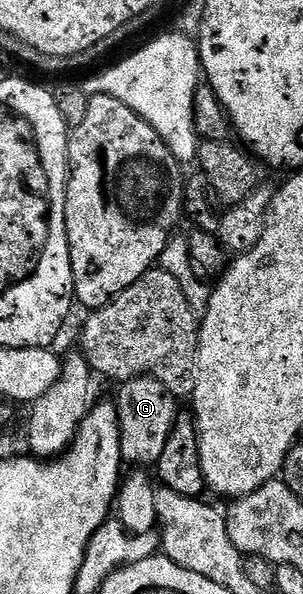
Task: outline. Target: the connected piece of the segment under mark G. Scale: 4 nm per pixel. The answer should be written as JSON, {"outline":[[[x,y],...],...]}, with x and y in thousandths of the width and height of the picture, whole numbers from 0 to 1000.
{"outline":[[[495,633],[439,635],[393,653],[399,657],[383,670],[383,682],[396,710],[399,773],[449,781],[442,785],[505,783],[525,776],[571,710],[591,699],[591,675],[548,650]]]}

